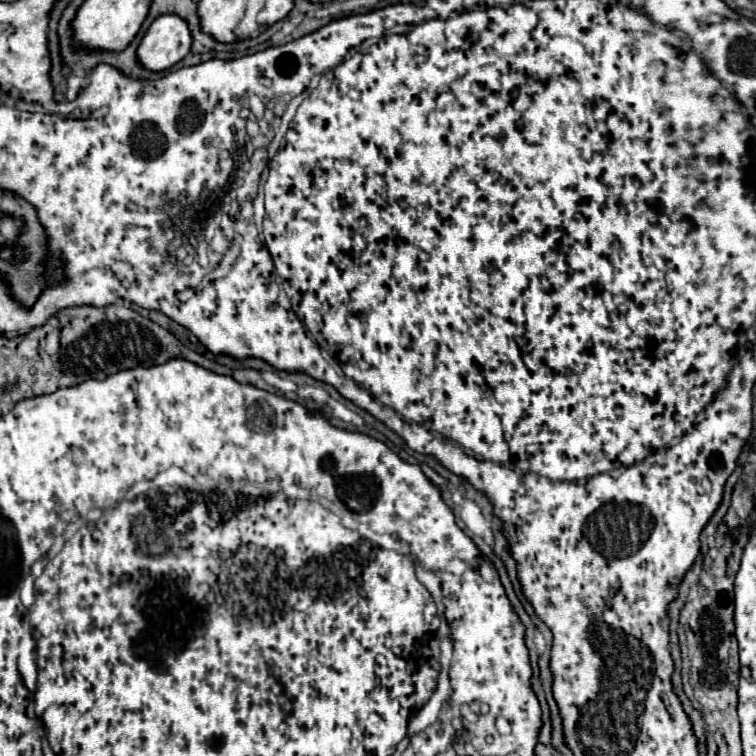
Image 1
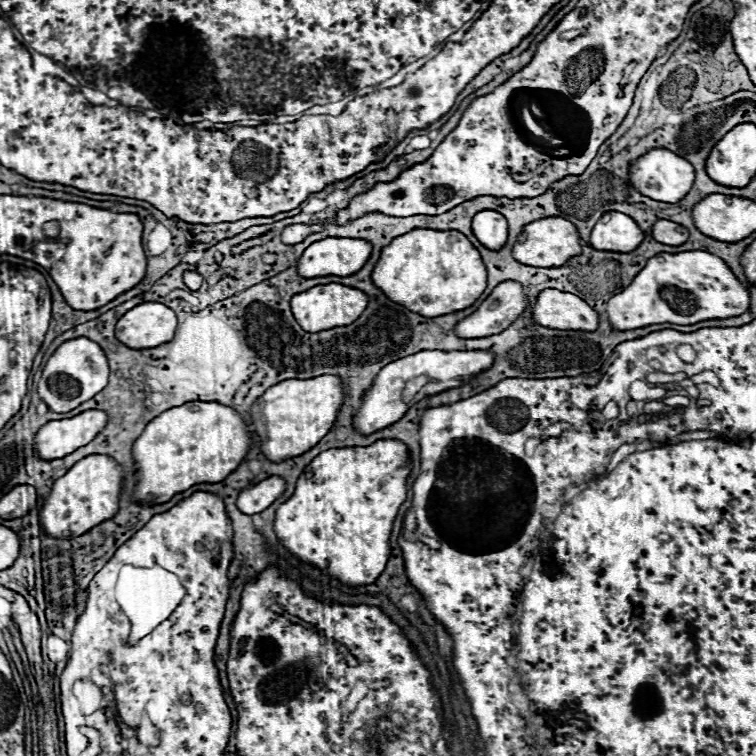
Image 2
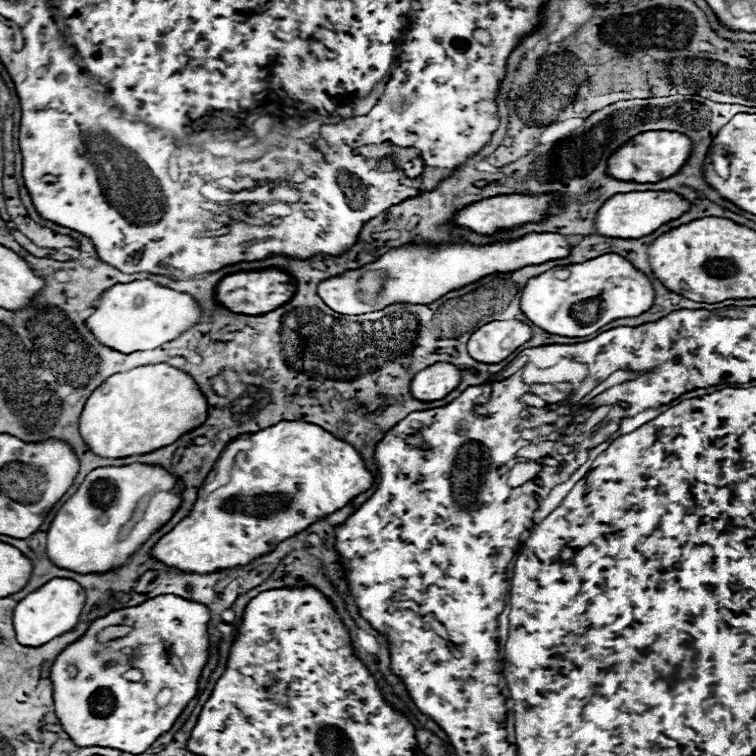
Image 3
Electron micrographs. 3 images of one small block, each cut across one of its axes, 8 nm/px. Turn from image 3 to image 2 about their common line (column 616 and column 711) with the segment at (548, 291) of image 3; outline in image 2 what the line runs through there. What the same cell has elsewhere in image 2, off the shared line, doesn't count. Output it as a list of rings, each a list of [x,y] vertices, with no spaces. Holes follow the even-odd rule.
[[[688,250],[688,252],[678,252],[678,254],[668,254],[662,252],[660,256],[652,256],[652,260],[646,262],[646,266],[636,274],[632,284],[612,296],[606,304],[606,314],[608,322],[616,330],[636,330],[644,328],[650,324],[696,324],[702,320],[714,320],[714,318],[732,318],[740,316],[748,308],[748,292],[740,284],[740,280],[732,274],[732,270],[714,254],[702,252],[702,250]]]

